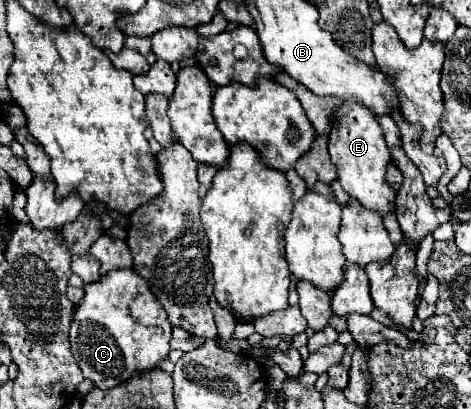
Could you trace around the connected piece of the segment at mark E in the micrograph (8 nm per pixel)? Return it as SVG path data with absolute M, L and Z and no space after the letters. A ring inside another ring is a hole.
M344 103L340 113L336 115L336 125L328 137L328 151L332 163L338 169L338 181L342 183L344 191L356 199L362 207L376 211L380 217L396 211L396 191L386 181L386 169L392 161L390 149L384 141L382 127L378 125L372 111L366 107L358 107L358 103Z

